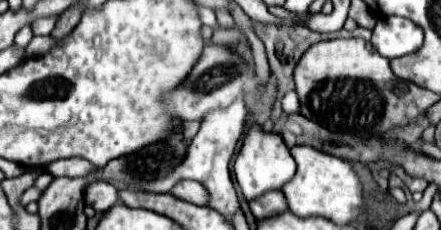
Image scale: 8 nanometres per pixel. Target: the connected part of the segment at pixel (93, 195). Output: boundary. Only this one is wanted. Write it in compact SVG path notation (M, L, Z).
M103 180L93 182L85 190L85 202L93 206L97 212L107 212L107 208L119 202L119 190L113 184Z

